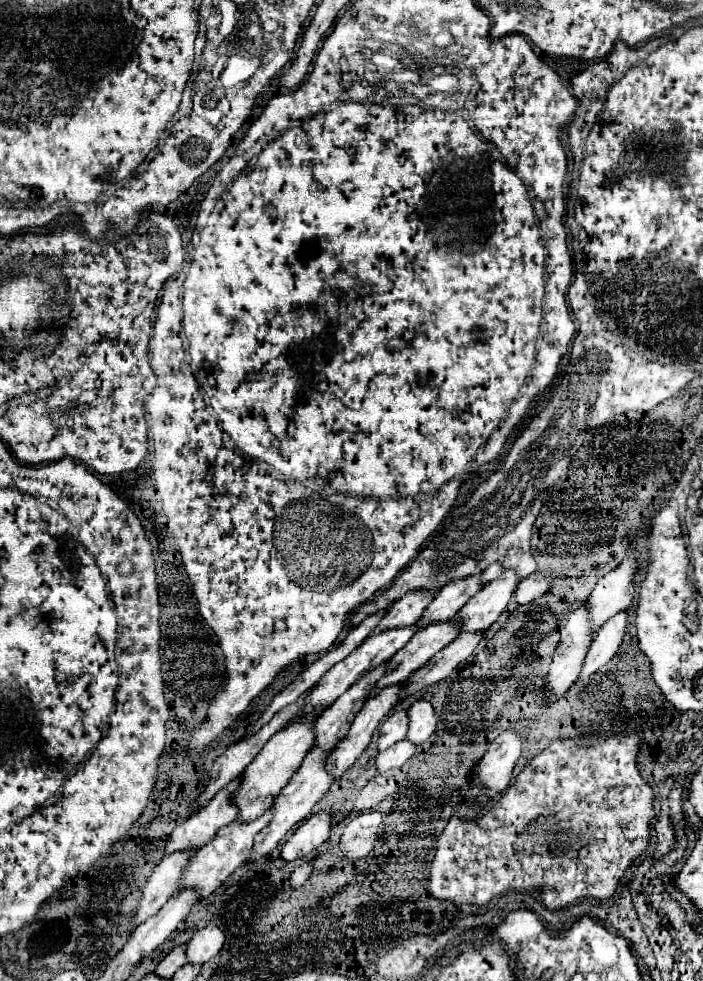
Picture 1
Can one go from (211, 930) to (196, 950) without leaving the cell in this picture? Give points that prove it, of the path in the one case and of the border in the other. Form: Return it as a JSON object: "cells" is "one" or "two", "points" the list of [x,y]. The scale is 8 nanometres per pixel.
{"cells":"one","points":[[206,940]]}

